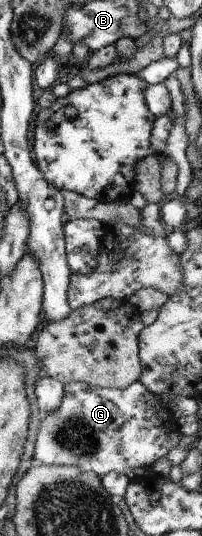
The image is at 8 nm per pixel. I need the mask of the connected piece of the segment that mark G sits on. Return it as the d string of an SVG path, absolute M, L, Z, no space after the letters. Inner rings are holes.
M139 381L123 389L96 387L83 382L68 382L62 387L62 402L56 410L41 415L38 433L32 450L33 463L42 465L74 466L102 477L108 472L131 476L134 468L154 466L169 450L180 444L175 417L158 398L148 392Z

